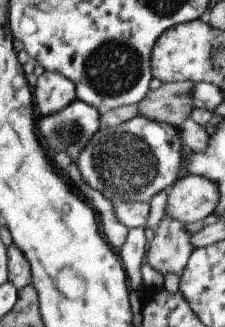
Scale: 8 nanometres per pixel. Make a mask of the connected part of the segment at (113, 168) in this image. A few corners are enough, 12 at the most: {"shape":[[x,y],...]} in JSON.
{"shape":[[136,115],[77,156],[112,204],[150,200],[180,174],[172,125]]}

